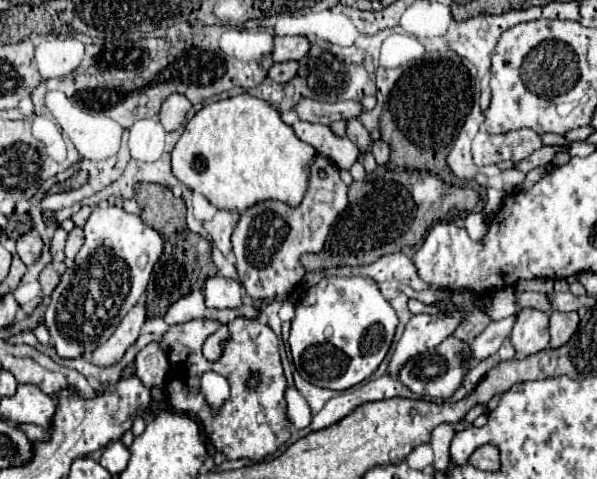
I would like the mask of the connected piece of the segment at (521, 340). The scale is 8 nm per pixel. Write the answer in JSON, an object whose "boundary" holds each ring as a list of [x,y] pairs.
{"boundary":[[[522,309],[510,335],[512,347],[522,355],[534,355],[548,347],[548,313],[538,309]]]}

